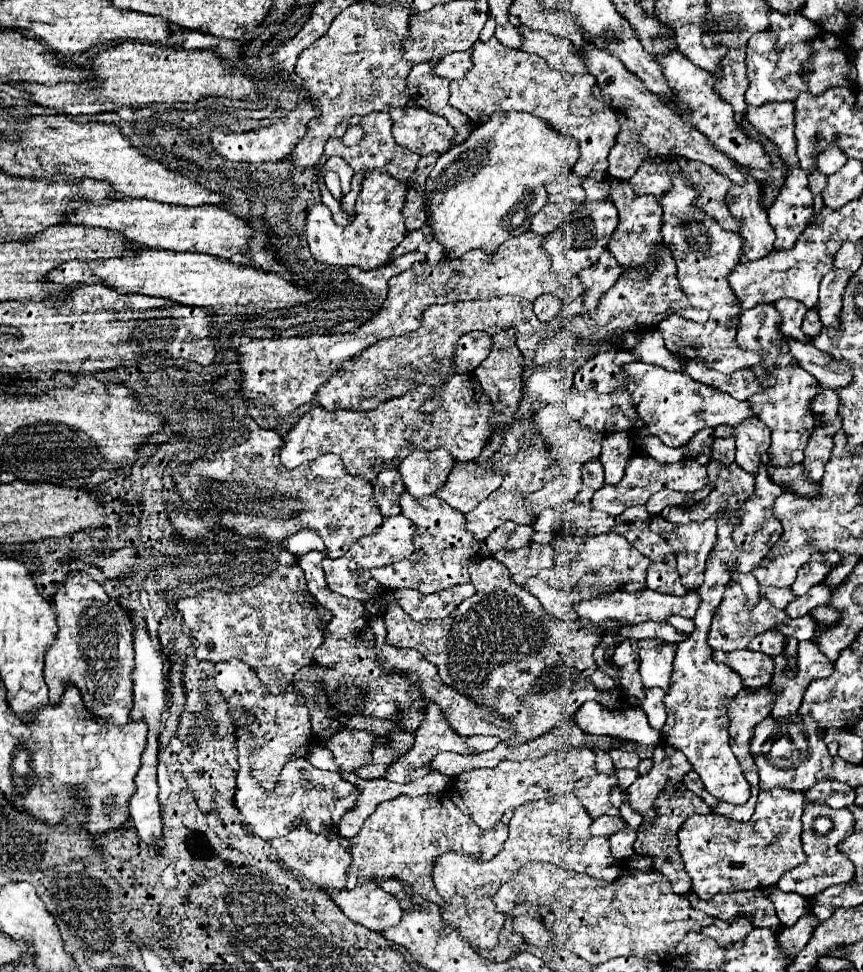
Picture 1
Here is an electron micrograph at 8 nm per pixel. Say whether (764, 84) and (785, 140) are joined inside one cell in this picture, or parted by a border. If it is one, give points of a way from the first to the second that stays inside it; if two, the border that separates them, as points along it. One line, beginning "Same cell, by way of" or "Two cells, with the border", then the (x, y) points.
Two cells, with the border (747, 105), (760, 107), (768, 105), (772, 102), (793, 102)

